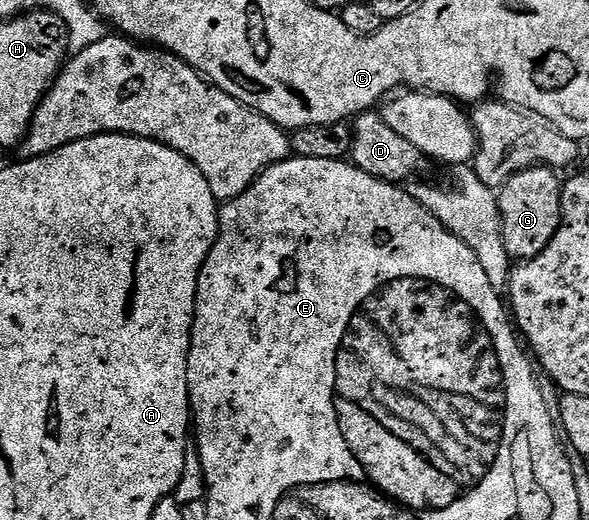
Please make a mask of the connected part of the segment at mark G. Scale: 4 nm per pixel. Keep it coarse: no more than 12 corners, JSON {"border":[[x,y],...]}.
{"border":[[526,168],[498,189],[505,250],[537,258],[561,226],[554,168]]}

